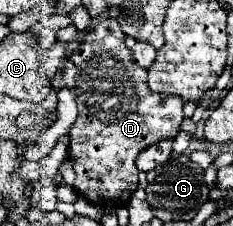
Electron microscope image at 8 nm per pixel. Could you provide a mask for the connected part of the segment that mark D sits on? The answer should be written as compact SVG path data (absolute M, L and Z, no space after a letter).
M115 18L101 20L81 36L77 50L73 50L63 64L65 86L75 96L79 108L77 120L69 130L71 136L69 160L75 170L73 190L87 202L97 204L101 208L119 208L131 200L135 188L139 186L137 182L139 170L135 166L137 152L141 152L141 148L147 148L157 140L175 138L183 122L183 100L179 96L161 96L161 94L149 94L145 98L137 98L135 94L131 96L131 84L145 84L147 70L131 62L129 48L125 46L123 40L125 34L121 32Z

